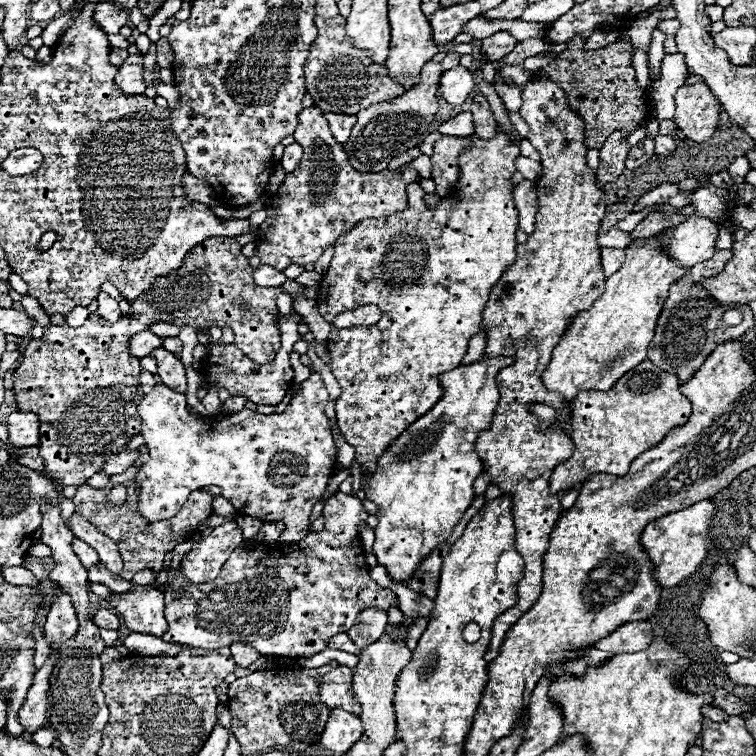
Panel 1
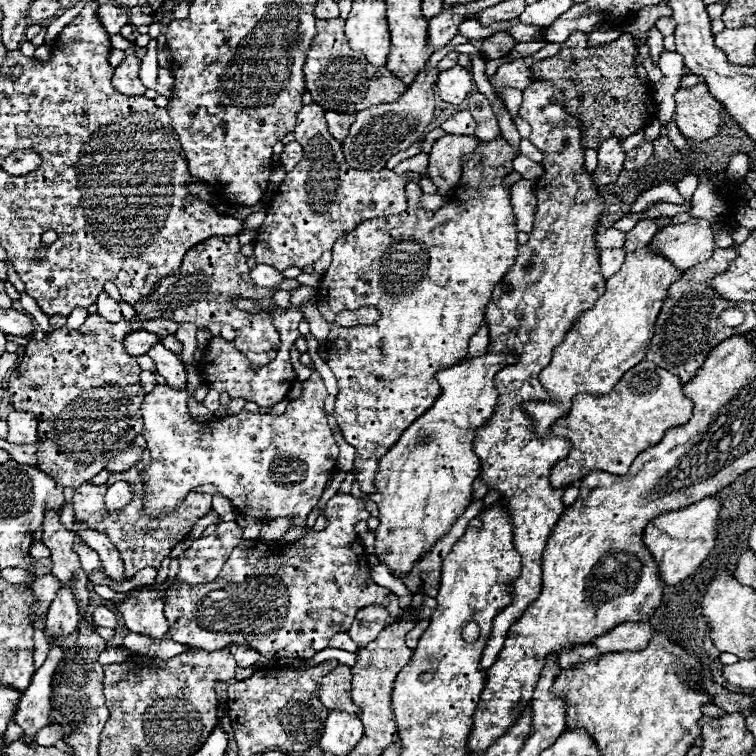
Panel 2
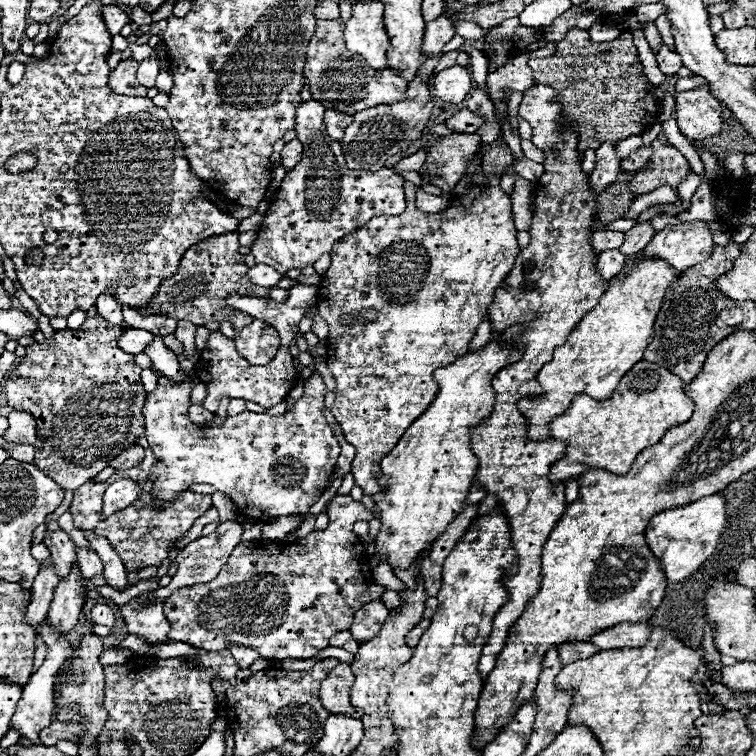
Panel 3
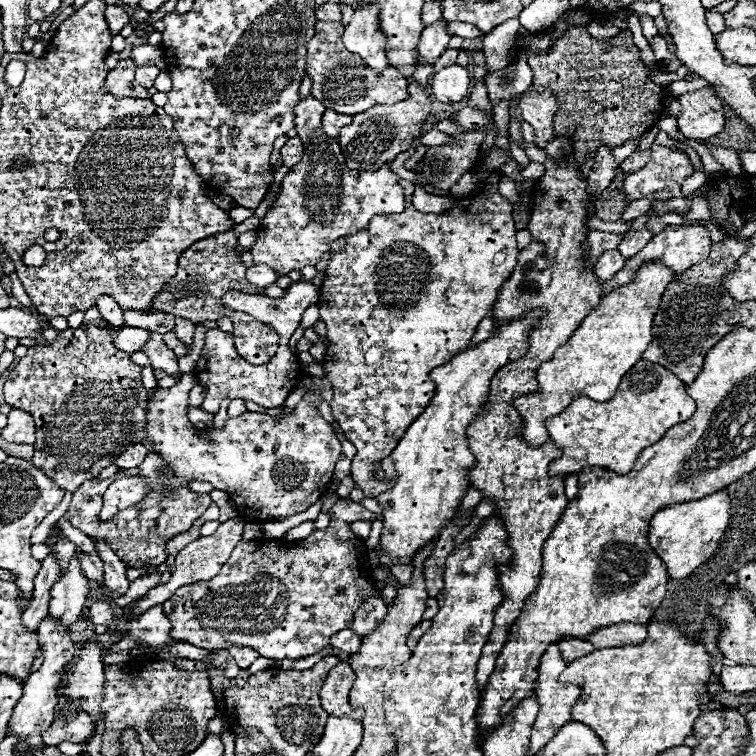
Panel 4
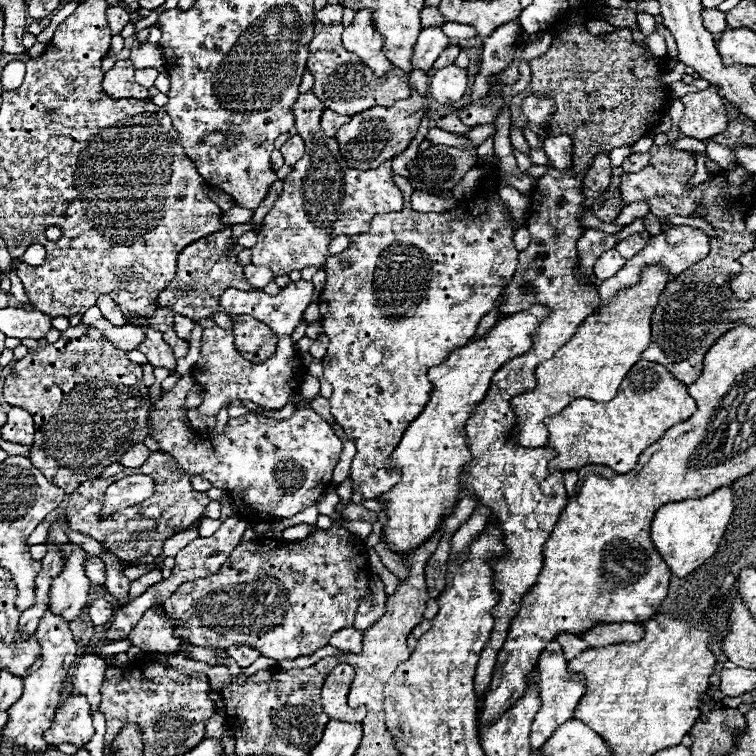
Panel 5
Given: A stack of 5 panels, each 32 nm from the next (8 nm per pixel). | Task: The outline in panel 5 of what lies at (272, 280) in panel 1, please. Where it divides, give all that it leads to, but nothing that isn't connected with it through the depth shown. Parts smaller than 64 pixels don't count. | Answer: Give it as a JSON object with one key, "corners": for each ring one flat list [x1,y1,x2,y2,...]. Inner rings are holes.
{"corners":[[250,264,250,266,244,268,244,276,246,276,246,280,254,288,264,288,266,284,270,284,276,278,270,268,266,268,266,266,254,266,254,264]]}

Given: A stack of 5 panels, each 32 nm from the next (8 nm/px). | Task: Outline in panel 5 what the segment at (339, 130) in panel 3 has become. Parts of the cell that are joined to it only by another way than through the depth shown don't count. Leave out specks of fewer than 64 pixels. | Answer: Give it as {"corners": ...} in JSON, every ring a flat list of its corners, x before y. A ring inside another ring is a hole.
{"corners":[[324,110,322,112,322,122,320,122,320,126,322,126,322,130,326,132,326,136,336,136,336,132,338,132,338,128,340,126,344,126,344,124,348,124,350,122,350,116,344,116,344,114,336,114,336,112,332,112,332,110]]}

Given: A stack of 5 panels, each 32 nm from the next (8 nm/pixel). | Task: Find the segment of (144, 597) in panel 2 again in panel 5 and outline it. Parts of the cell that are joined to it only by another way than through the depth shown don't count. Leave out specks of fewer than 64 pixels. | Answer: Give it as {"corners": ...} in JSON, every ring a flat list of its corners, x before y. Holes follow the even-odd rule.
{"corners":[[150,608,148,612,144,612,140,622,134,624,128,638,140,650,170,654,182,644,182,640,172,636,172,626,170,624,172,622,166,616,162,616,160,608]]}

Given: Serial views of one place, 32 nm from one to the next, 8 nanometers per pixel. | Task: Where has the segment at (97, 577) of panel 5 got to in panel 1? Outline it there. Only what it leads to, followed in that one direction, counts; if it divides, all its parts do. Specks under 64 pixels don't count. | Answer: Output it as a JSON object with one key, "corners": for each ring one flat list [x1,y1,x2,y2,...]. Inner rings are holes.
{"corners":[[74,538,72,548,74,548,74,552,78,554,78,558,80,558,82,566,86,566,88,570,90,570,90,566,98,564,98,554,94,552,94,548,90,548,90,546,88,546,86,542,82,542,80,538]]}

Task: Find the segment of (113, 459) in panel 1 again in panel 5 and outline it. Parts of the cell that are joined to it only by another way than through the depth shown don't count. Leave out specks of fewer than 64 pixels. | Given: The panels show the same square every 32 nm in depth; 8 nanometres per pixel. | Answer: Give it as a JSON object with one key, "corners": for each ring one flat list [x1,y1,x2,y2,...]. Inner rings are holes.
{"corners":[[140,442,140,444,132,446,132,448,118,460,118,464,122,464,124,468,140,468,140,466,146,462,148,454,150,454,150,450]]}

